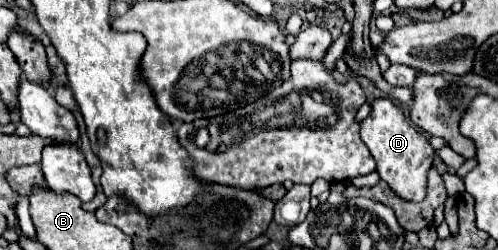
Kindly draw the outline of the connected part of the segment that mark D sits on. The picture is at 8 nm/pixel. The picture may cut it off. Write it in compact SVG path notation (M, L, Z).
M375 98L371 102L371 114L361 122L361 140L375 158L381 180L385 180L397 196L411 202L421 202L425 198L425 176L433 166L435 150L427 136L413 126L395 102L389 98Z

